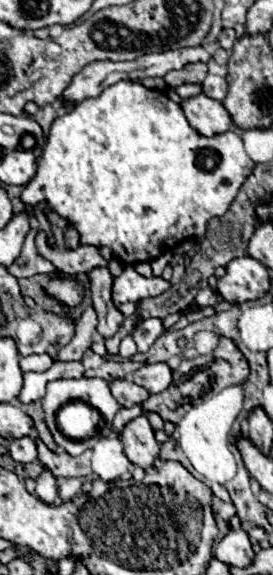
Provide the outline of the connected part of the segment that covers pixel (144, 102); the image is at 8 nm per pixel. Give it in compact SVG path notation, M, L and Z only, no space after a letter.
M121 80L105 88L99 98L77 104L53 122L39 170L23 188L21 202L29 210L45 202L47 208L43 214L59 214L67 226L79 232L81 244L95 248L107 246L117 254L121 264L139 264L155 260L181 240L203 236L207 222L227 212L253 168L255 162L247 156L243 140L233 130L213 138L199 136L189 126L183 108L165 92Z

